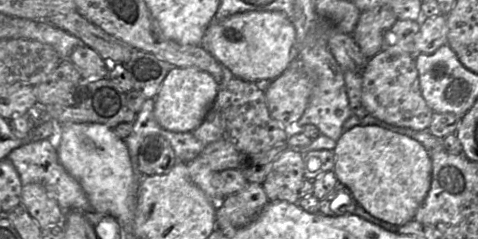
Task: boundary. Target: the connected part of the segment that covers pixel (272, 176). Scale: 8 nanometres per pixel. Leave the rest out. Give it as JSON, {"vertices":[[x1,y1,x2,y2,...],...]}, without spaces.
{"vertices":[[286,147,272,163,262,186,270,202,297,203,304,179,303,154]]}

